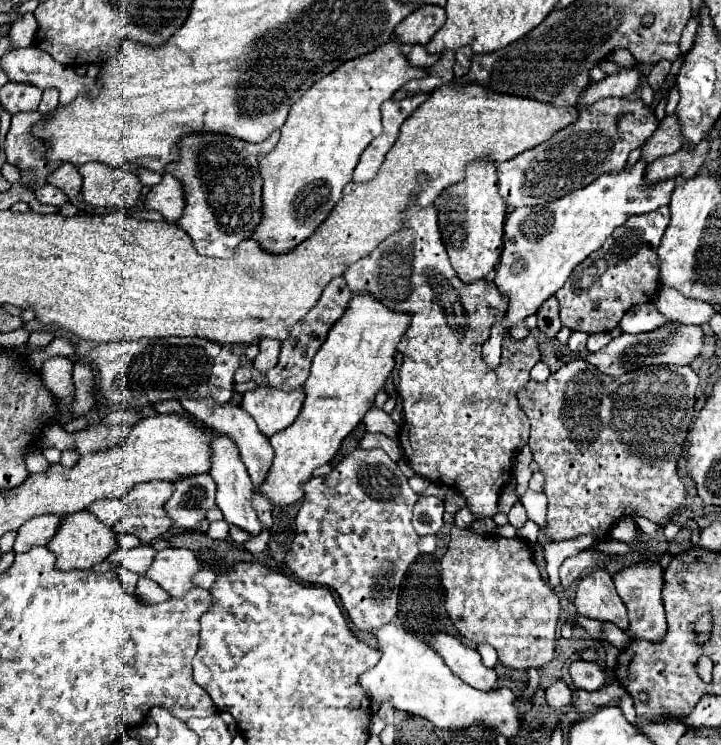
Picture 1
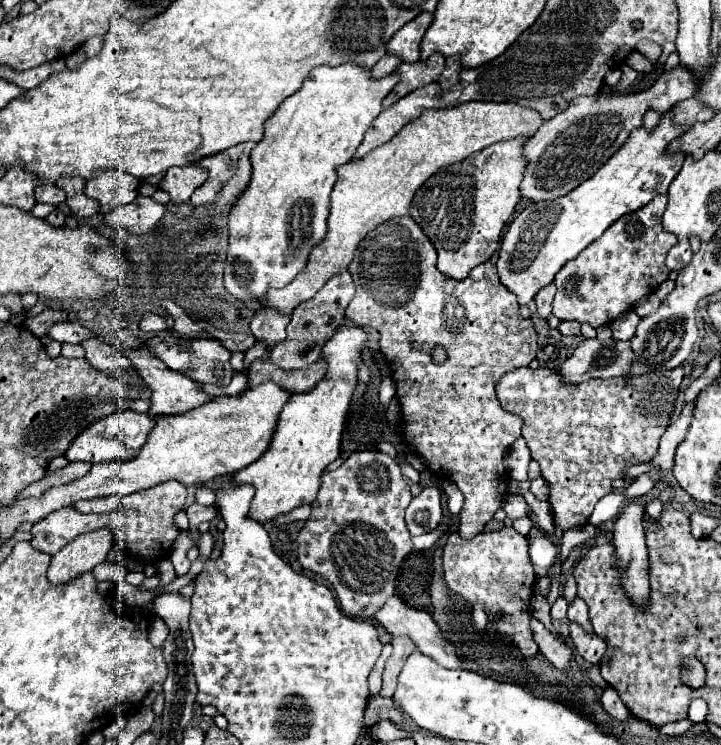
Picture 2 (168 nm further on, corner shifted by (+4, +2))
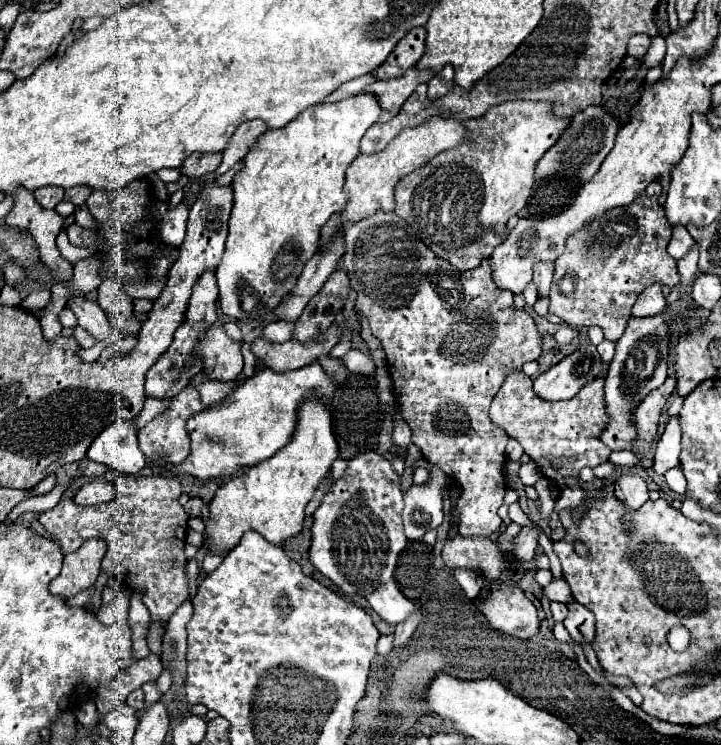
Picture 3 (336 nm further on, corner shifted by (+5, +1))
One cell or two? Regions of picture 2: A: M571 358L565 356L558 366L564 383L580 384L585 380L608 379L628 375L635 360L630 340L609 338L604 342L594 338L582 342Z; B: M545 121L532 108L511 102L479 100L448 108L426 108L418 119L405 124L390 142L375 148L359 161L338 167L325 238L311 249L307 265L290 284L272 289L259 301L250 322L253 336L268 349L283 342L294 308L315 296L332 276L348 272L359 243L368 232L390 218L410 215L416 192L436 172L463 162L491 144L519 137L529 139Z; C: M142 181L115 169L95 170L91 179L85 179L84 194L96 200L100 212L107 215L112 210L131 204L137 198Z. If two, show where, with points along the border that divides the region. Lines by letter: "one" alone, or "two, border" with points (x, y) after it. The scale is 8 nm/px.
A: one
B: two, border (258, 308), (271, 307), (289, 315)
C: one

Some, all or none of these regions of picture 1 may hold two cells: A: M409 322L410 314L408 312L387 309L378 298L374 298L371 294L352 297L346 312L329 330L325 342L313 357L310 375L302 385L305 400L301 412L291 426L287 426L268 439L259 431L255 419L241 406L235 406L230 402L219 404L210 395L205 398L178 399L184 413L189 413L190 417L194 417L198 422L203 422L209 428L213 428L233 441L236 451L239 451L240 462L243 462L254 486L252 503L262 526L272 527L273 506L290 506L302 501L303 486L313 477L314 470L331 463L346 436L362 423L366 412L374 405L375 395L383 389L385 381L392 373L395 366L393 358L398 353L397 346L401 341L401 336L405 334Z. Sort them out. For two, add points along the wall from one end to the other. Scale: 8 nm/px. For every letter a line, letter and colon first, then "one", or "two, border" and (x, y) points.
A: two, border (268, 439), (273, 451), (272, 460), (258, 490), (273, 505)

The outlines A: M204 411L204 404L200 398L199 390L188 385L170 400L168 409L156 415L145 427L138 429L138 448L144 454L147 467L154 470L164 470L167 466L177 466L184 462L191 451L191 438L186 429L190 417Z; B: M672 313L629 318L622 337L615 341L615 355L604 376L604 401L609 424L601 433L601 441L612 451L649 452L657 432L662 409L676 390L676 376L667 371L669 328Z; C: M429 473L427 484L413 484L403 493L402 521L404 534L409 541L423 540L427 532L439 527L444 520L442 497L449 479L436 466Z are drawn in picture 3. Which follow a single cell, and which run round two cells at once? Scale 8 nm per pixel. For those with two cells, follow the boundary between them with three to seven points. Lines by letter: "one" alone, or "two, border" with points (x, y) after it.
A: one
B: two, border (670, 373), (630, 413), (636, 431), (633, 450)
C: one

